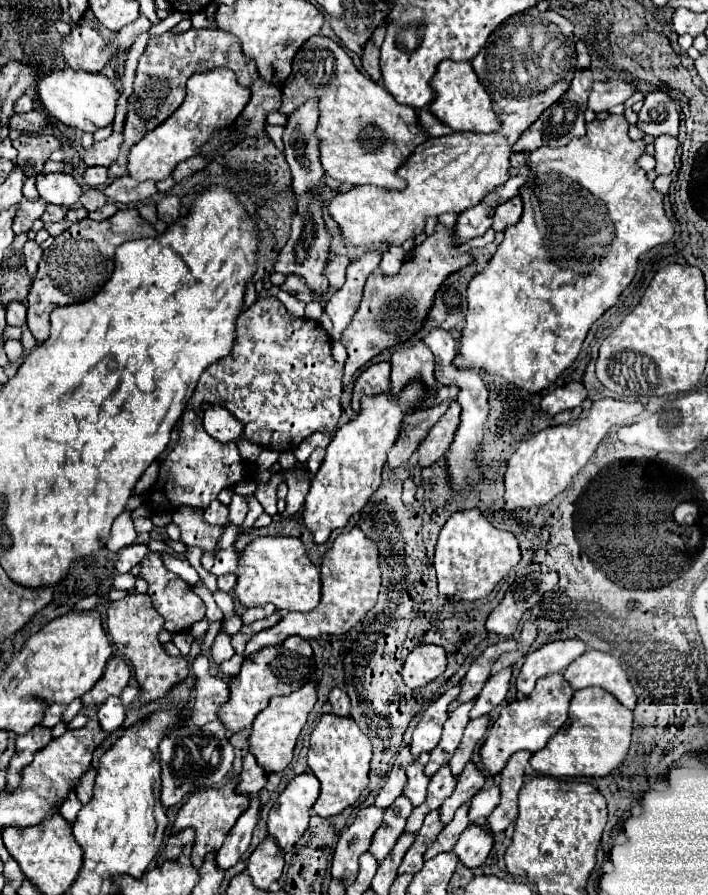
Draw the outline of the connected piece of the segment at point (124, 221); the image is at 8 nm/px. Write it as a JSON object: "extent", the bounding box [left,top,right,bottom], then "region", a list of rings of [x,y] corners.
{"extent":[27,208,159,344],"region":[[[127,208],[119,210],[103,222],[95,222],[91,218],[79,220],[71,228],[55,236],[53,244],[43,250],[43,258],[37,270],[37,276],[41,278],[33,280],[33,286],[27,296],[27,326],[35,340],[39,340],[41,344],[49,338],[49,314],[57,306],[85,302],[105,286],[105,282],[113,274],[113,258],[115,248],[119,244],[135,238],[151,238],[157,234],[159,232],[153,228],[153,224],[141,218],[135,208]]]}

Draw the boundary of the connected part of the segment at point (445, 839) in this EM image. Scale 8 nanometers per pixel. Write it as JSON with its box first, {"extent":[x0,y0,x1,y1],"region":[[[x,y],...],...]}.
{"extent":[423,804,469,860],"region":[[[467,804],[459,806],[459,810],[455,812],[455,818],[441,830],[441,834],[437,836],[437,840],[431,844],[431,848],[423,854],[425,860],[441,854],[441,852],[449,852],[453,850],[457,838],[461,836],[461,832],[469,826],[469,818],[467,818]]]}

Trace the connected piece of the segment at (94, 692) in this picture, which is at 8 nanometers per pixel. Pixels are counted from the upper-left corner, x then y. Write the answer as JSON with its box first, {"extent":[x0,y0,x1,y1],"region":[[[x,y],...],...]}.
{"extent":[83,656,131,704],"region":[[[113,656],[107,662],[105,674],[101,676],[101,680],[83,696],[83,704],[103,704],[107,700],[107,696],[121,696],[123,688],[129,684],[131,680],[131,668],[129,664],[121,658],[121,656]]]}

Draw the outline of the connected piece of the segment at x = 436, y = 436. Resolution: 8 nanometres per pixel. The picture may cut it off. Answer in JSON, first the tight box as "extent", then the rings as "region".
{"extent":[417,402,461,468],"region":[[[451,402],[445,416],[429,430],[427,438],[419,444],[417,454],[419,454],[419,466],[421,468],[433,466],[445,454],[447,446],[453,440],[457,426],[459,426],[459,414],[461,414],[461,406],[457,402]]]}

